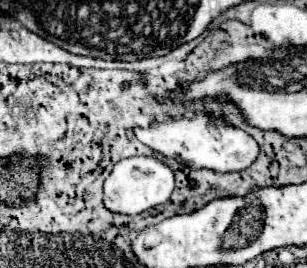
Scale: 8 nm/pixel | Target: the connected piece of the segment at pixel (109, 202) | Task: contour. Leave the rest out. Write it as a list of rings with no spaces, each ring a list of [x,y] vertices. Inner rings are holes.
[[[129,157],[119,161],[103,187],[103,203],[109,211],[139,215],[151,207],[157,207],[169,199],[175,189],[173,169],[157,157]]]

